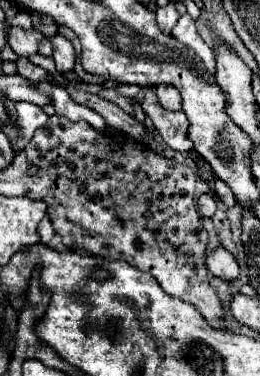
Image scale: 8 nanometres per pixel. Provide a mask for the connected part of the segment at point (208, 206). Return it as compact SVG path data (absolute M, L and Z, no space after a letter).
M207 193L199 197L199 211L201 211L203 217L213 217L215 209L217 209L215 197L211 197L211 195L207 195Z

